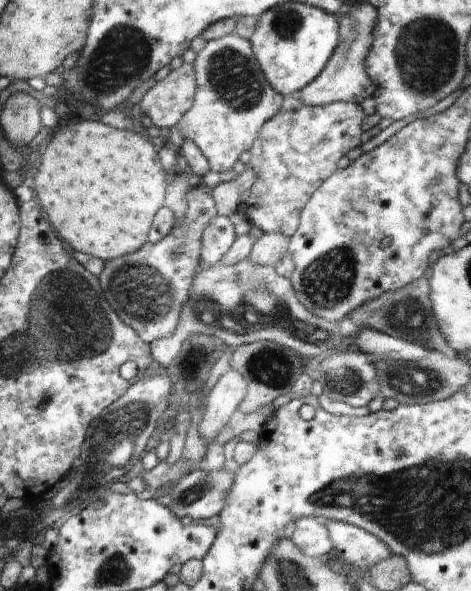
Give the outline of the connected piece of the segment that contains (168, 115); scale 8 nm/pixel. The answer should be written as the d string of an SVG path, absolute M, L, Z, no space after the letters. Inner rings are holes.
M183 61L180 67L173 69L167 77L155 83L151 90L148 90L141 99L141 113L144 113L153 122L153 126L160 131L170 130L183 118L183 115L191 109L196 99L198 86L196 83L196 74L193 63Z

